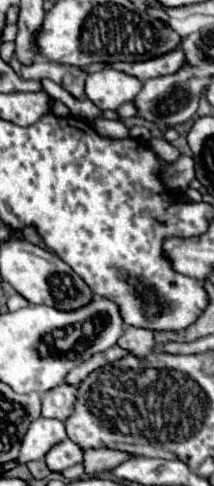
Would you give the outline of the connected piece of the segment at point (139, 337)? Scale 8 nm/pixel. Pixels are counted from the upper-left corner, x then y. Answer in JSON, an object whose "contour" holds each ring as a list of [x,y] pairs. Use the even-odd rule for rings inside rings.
{"contour":[[[126,327],[124,335],[118,339],[118,347],[128,351],[130,355],[144,359],[148,353],[156,349],[154,333],[152,331],[142,331],[138,327]]]}

